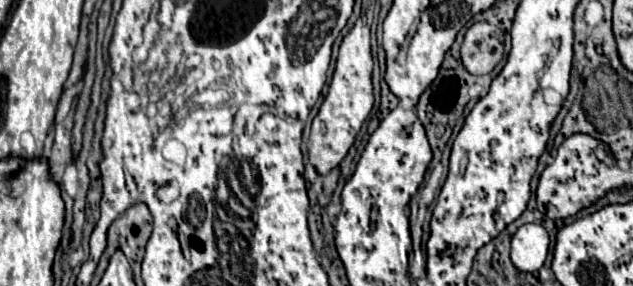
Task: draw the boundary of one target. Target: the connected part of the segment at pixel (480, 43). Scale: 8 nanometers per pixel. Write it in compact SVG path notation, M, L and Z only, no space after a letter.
M486 21L474 23L464 35L464 41L460 47L460 57L462 57L464 67L472 75L490 73L504 57L500 29Z

